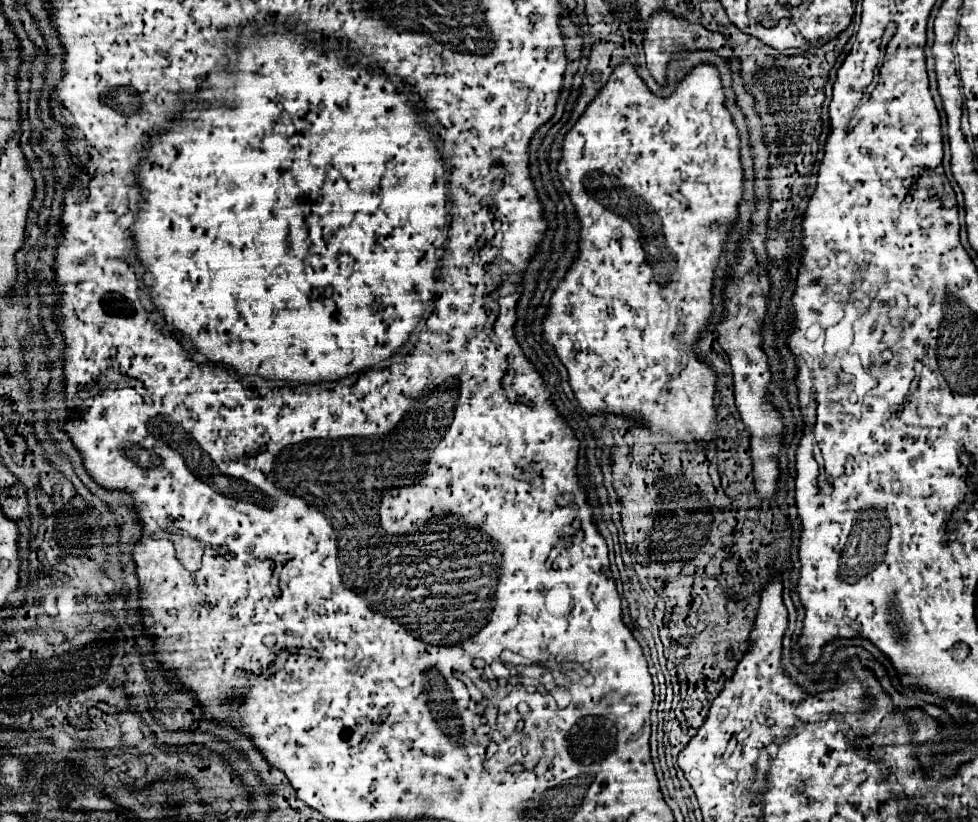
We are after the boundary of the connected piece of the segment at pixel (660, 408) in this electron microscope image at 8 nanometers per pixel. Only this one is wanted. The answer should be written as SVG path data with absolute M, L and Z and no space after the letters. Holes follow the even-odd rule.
M626 61L622 67L616 67L606 87L598 93L598 97L588 105L584 115L578 119L578 123L568 131L564 137L562 147L562 161L558 165L560 179L564 187L568 189L572 203L576 205L578 219L582 223L582 243L580 243L580 257L572 263L566 279L560 283L556 293L552 295L550 303L550 317L544 319L542 329L544 337L554 345L558 359L564 363L570 375L572 391L578 399L578 403L588 411L604 411L614 413L630 419L644 419L648 421L648 427L652 433L666 433L674 437L682 435L694 435L704 437L704 433L716 429L716 375L714 371L696 359L694 343L698 341L700 331L710 323L712 317L712 279L714 279L714 267L720 259L720 249L724 245L724 239L730 233L732 219L736 217L738 201L742 197L742 167L740 167L740 155L738 155L738 129L724 107L724 93L718 69L712 65L698 65L692 69L690 75L682 83L678 83L678 89L668 99L660 99L654 93L648 91L646 83L636 75L634 65ZM652 349L656 353L654 357L648 357L646 351Z

